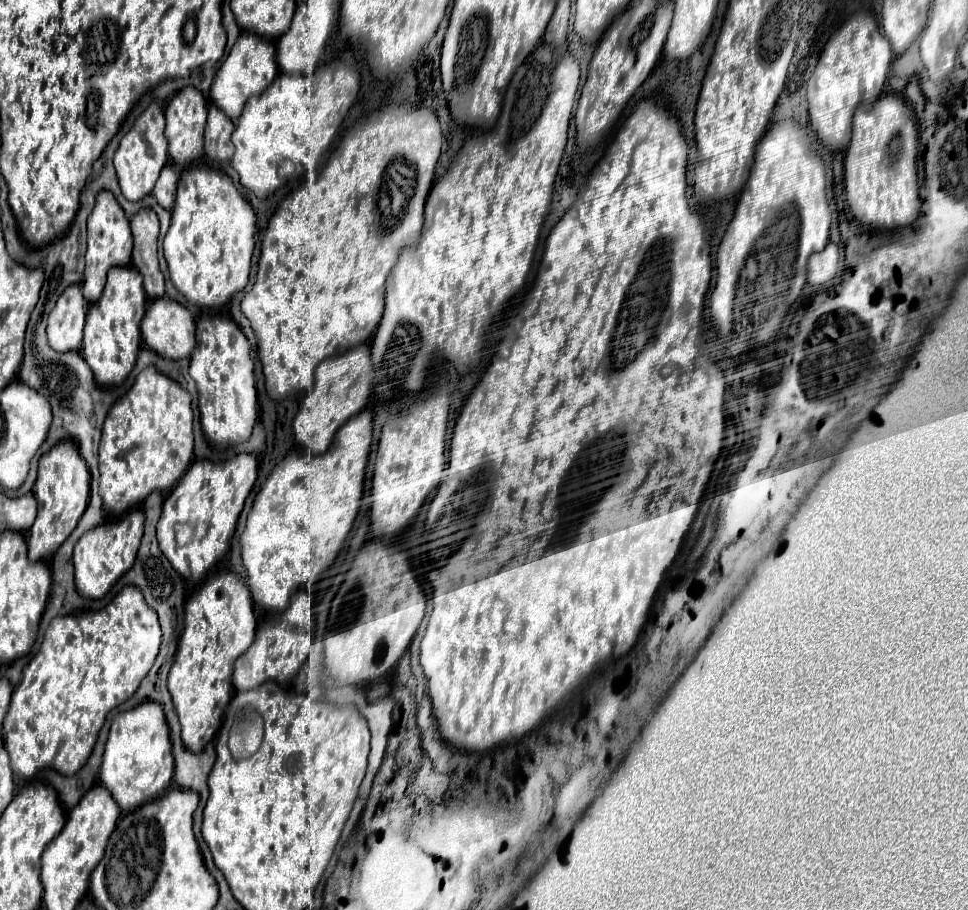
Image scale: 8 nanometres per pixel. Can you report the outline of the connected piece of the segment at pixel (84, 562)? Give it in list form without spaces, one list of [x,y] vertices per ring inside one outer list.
[[[133,509],[127,515],[123,515],[119,521],[103,523],[87,531],[79,539],[73,553],[73,565],[75,565],[75,587],[81,597],[103,599],[111,589],[111,585],[131,569],[131,563],[135,561],[143,537],[143,521],[145,521],[143,511]]]

